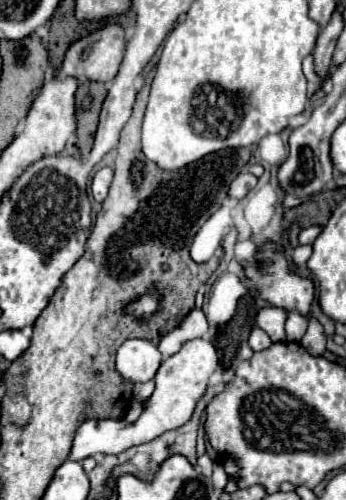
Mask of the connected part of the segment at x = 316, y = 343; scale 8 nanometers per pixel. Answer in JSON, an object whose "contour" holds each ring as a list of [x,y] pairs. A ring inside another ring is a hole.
{"contour":[[[309,317],[309,327],[307,327],[307,333],[301,339],[301,345],[311,355],[323,355],[325,343],[327,343],[327,335],[323,331],[323,325],[315,317]]]}

